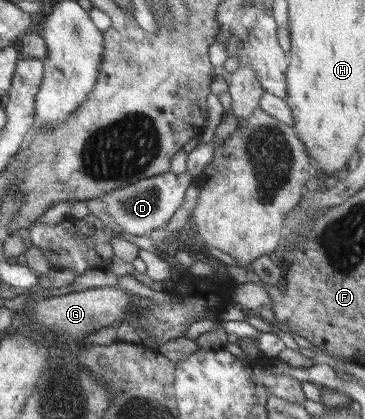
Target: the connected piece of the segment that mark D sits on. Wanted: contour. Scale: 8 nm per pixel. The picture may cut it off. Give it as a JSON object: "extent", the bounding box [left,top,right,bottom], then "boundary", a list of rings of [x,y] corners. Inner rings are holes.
{"extent":[91,171,193,236],"boundary":[[[188,171],[177,176],[173,173],[164,173],[161,176],[142,179],[137,183],[110,190],[91,200],[103,202],[103,212],[107,214],[107,218],[111,218],[125,232],[137,236],[149,236],[152,231],[165,228],[177,209],[182,206],[185,190],[193,184],[191,177]]]}

